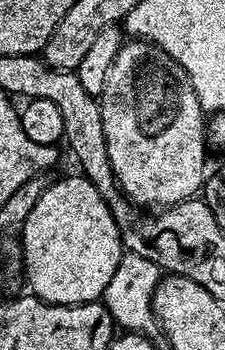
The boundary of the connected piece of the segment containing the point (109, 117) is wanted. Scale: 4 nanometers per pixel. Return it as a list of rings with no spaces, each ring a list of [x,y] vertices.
[[[143,40],[125,41],[114,56],[106,88],[98,99],[106,152],[120,193],[140,208],[163,208],[197,197],[206,181],[204,170],[206,112],[186,76],[186,72],[162,48]]]

